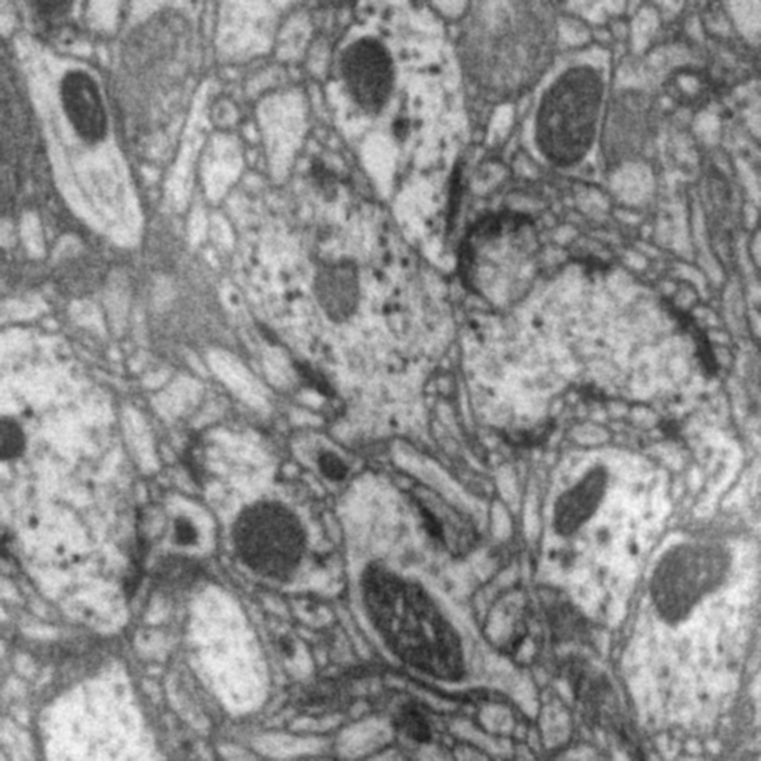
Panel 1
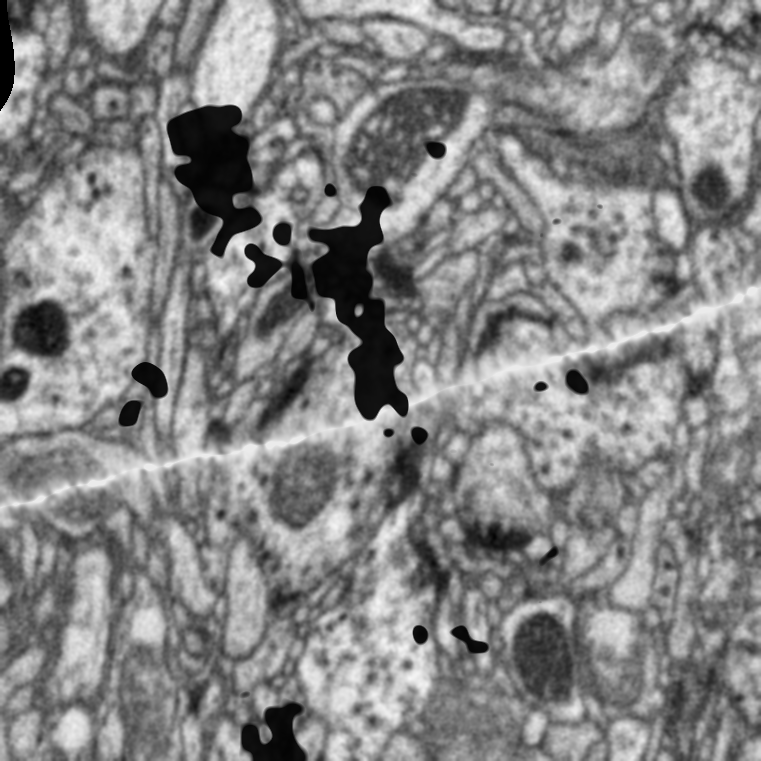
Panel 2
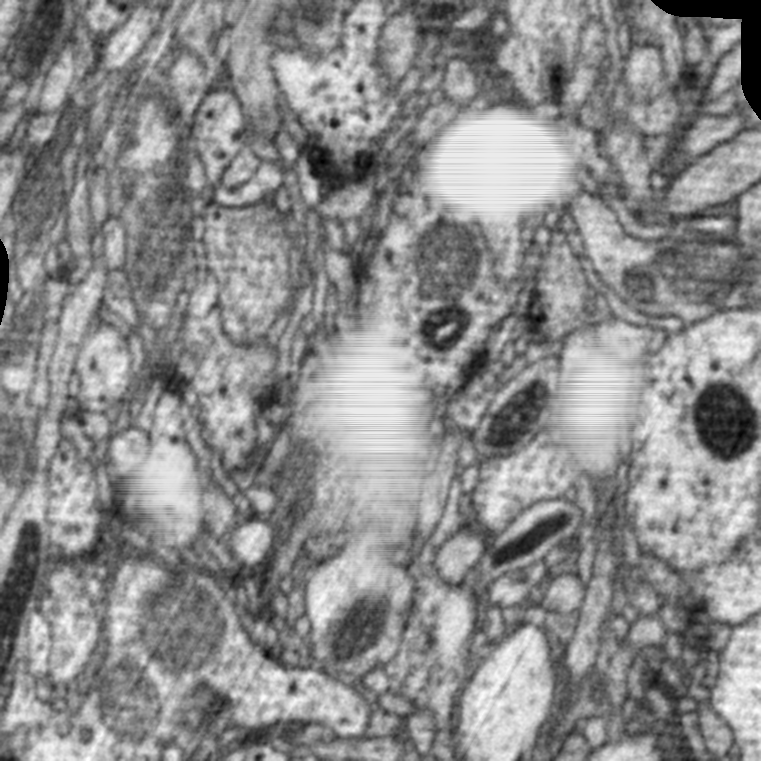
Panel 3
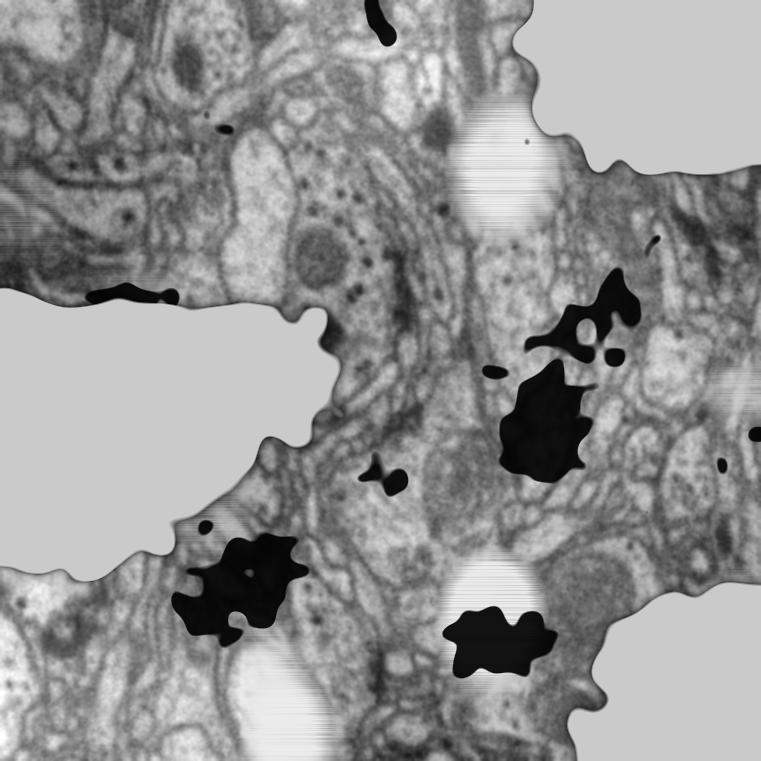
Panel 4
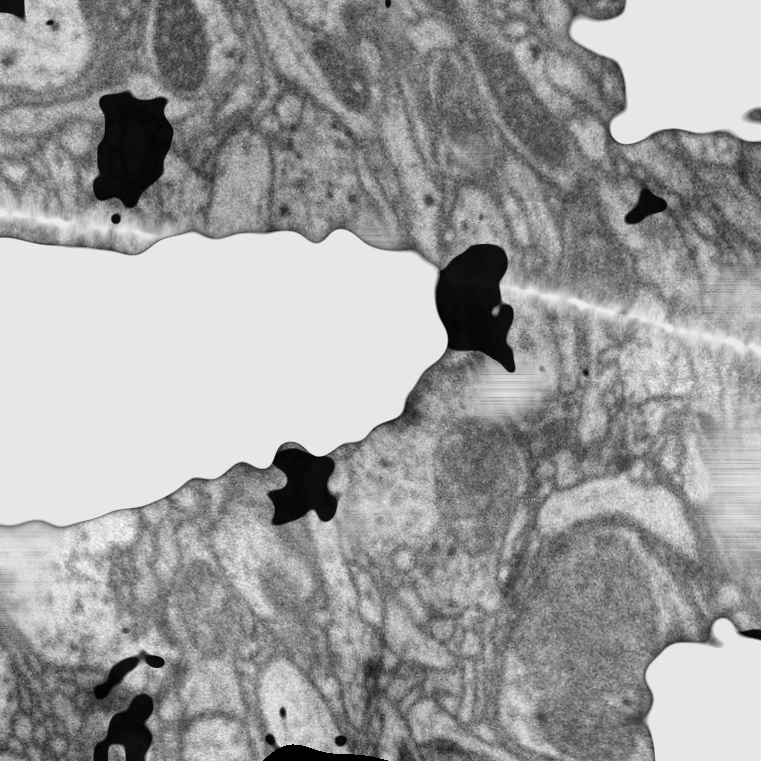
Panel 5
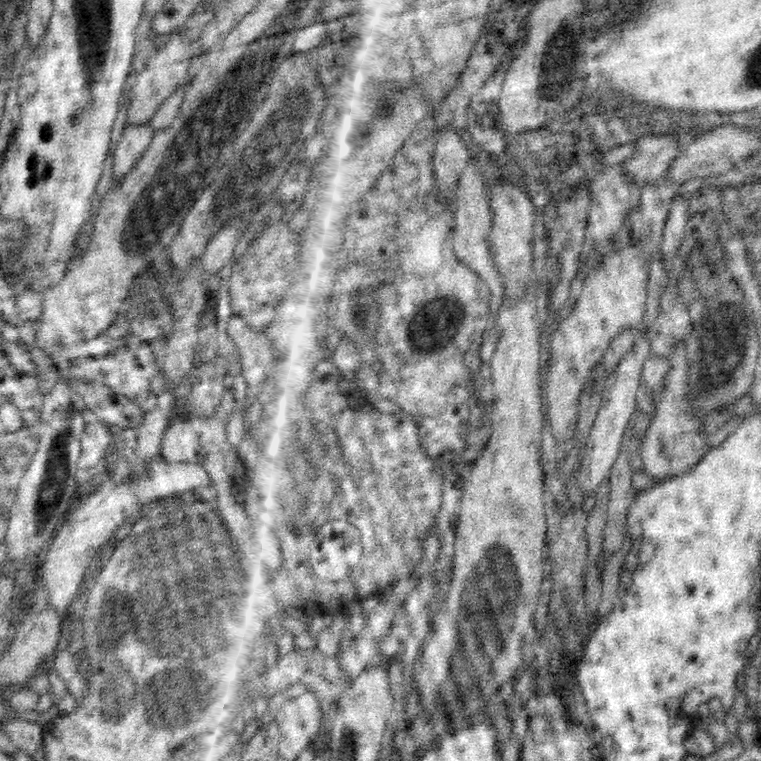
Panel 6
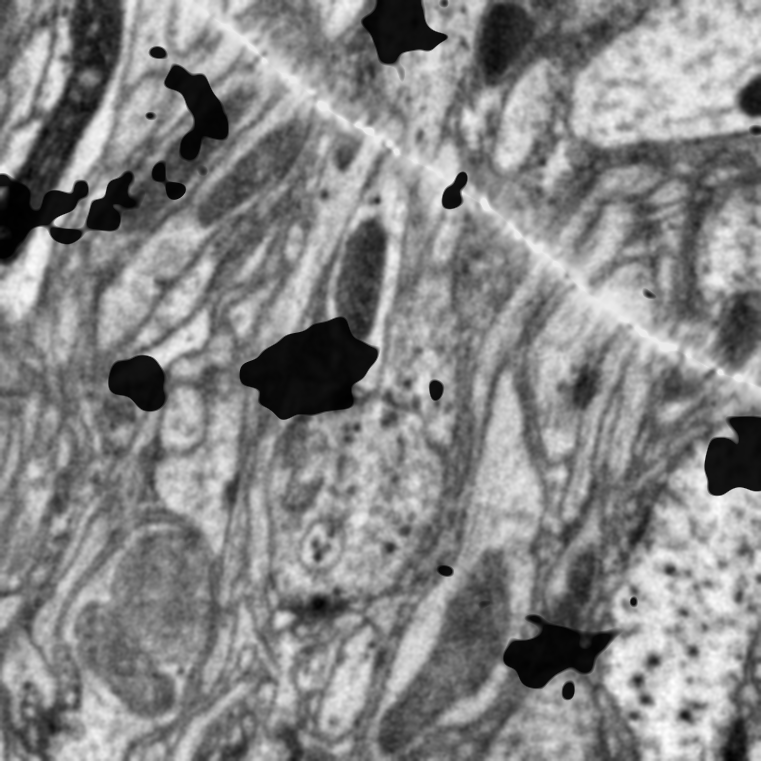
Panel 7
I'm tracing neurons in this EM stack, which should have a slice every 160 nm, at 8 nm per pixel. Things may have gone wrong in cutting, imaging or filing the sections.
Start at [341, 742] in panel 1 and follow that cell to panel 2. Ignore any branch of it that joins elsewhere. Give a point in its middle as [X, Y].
[397, 38]

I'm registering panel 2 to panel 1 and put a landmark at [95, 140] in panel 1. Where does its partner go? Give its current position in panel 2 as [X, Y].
[96, 627]

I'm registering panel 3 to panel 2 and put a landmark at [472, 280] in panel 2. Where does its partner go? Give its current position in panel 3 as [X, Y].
[288, 470]

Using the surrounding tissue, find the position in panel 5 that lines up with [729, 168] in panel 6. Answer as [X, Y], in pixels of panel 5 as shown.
[25, 167]

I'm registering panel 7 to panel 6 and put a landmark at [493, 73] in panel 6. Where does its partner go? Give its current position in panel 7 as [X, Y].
[496, 60]

